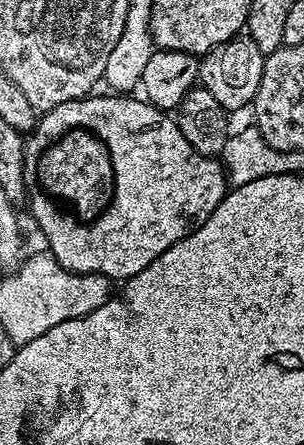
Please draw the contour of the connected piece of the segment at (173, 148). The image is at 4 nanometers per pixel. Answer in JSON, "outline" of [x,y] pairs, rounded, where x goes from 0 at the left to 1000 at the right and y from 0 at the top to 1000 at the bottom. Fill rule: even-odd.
{"outline":[[[283,216],[257,220],[250,229],[194,234],[194,243],[168,243],[132,258],[122,281],[79,312],[82,434],[102,445],[109,436],[109,490],[135,506],[138,521],[161,526],[158,569],[188,591],[207,593],[207,602],[250,616],[332,616],[349,629],[372,629],[372,625],[408,629],[441,625],[457,611],[470,611],[470,602],[484,602],[484,593],[497,593],[497,584],[510,584],[526,571],[549,566],[549,557],[563,557],[563,548],[602,539],[648,508],[661,508],[668,494],[681,494],[681,485],[694,485],[694,476],[707,476],[707,467],[747,434],[740,375],[714,355],[684,355],[641,342],[641,333],[628,333],[628,324],[615,324],[602,297],[589,297],[579,272],[546,249],[530,247],[520,238],[500,238],[484,225],[467,225],[461,218],[454,218],[457,222],[438,220],[451,216],[306,218]]]}

